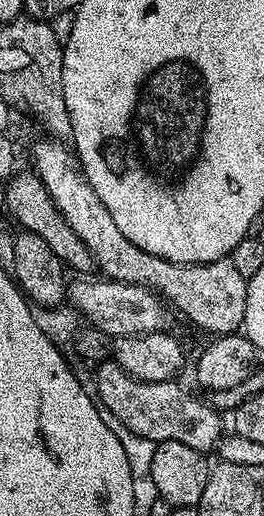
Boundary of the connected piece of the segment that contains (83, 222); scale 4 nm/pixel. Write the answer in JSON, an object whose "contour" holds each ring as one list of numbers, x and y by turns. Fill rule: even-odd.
{"contour":[[44,140,48,142,36,142,32,146,32,164,31,166,35,173,39,174,40,179,44,181,44,186,50,192,52,196,52,202,55,203,58,208,58,212,63,215,64,219,68,224,70,224,70,228,74,231,77,236,82,240,84,244,86,244,86,248,90,248,90,252,92,253,92,257,96,259,96,265,98,267,99,273,105,279,111,280,113,282,129,282,130,284,134,284,135,286,141,285,149,288,155,288,158,291,159,297,163,299,165,303,170,304,173,302,174,305,177,306,178,309,181,310,182,313,186,314,193,322,194,325,197,326,200,330,205,330,208,333,208,336,219,336,222,334,235,334,237,331,241,329,244,325,244,317,246,316,246,292,248,291,248,279,242,276,242,272,238,272,238,268,233,264,231,257,219,258,218,260,214,260,213,262,168,262,165,258,159,258,156,254,145,254,144,251,138,249,134,244,130,244,126,240,126,236,122,236,122,232,118,232,118,224,114,224,114,220,112,217,108,215,106,212,106,208,102,204,102,200,98,200,98,196,94,192,94,188,91,184,89,184,88,179,84,177,83,173,78,169,77,166,77,157,66,147,65,143,60,140]]}

